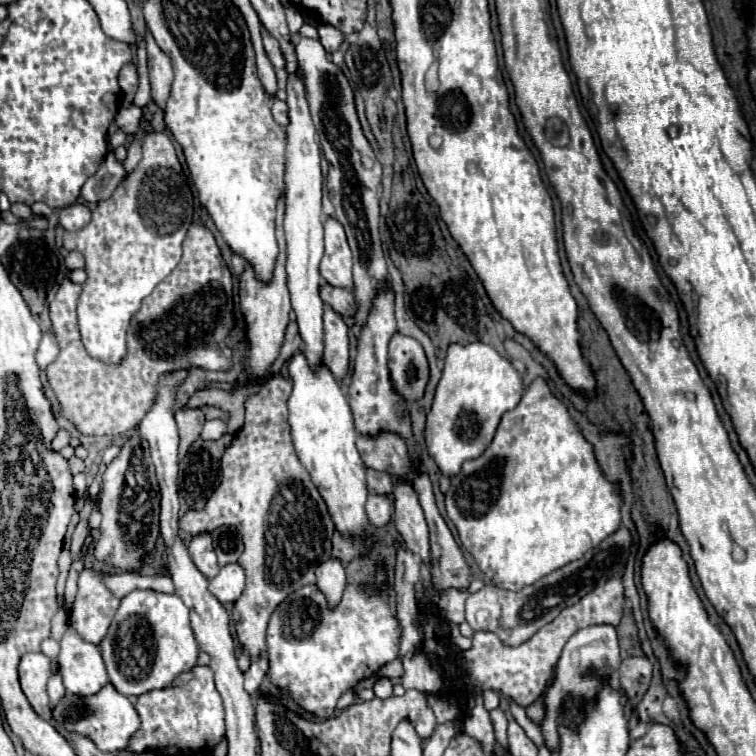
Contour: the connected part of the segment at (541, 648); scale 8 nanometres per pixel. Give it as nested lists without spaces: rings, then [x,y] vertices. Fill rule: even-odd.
[[[609,579],[607,583],[601,583],[599,587],[595,587],[595,591],[587,593],[579,603],[565,607],[555,621],[541,627],[529,641],[525,641],[523,645],[519,645],[515,649],[501,645],[501,641],[495,637],[495,633],[475,631],[473,647],[463,653],[463,661],[461,661],[463,673],[469,675],[469,681],[473,685],[473,697],[475,697],[475,705],[469,711],[469,715],[465,717],[465,733],[481,743],[485,755],[495,753],[495,737],[485,735],[485,717],[483,717],[481,693],[489,691],[489,689],[499,689],[503,695],[511,697],[515,703],[521,703],[521,707],[529,707],[533,701],[539,699],[547,681],[551,679],[553,667],[555,667],[567,639],[575,631],[589,627],[589,625],[599,625],[599,623],[617,625],[619,619],[621,619],[623,601],[625,601],[625,597],[623,597],[621,579]]]

